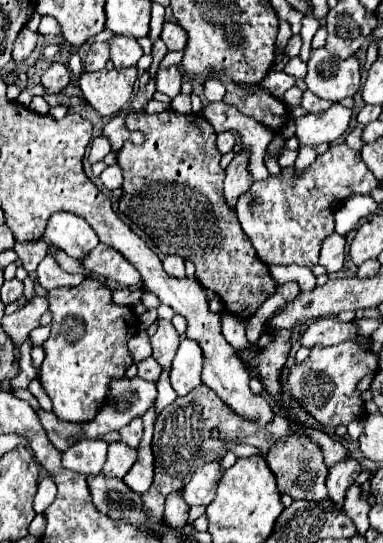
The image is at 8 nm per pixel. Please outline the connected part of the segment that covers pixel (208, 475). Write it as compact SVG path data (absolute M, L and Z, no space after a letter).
M222 458L202 464L194 472L192 480L184 486L184 490L182 490L184 500L190 506L196 506L196 504L208 506L214 500L214 492L216 492L218 482L222 480L222 476L224 476L224 472L222 472Z

